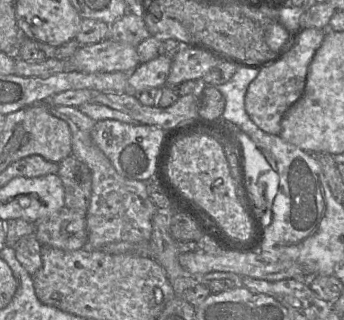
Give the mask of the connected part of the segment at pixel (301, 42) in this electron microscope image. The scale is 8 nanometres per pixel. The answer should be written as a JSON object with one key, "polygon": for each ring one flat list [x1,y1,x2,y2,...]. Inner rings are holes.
{"polygon":[[301,29,292,36,292,43,288,43,287,49,279,60,269,67,261,67,257,76,248,85,245,94,245,111,251,121,262,131,271,135,280,134,281,119,302,96,309,65,325,33,326,29]]}

